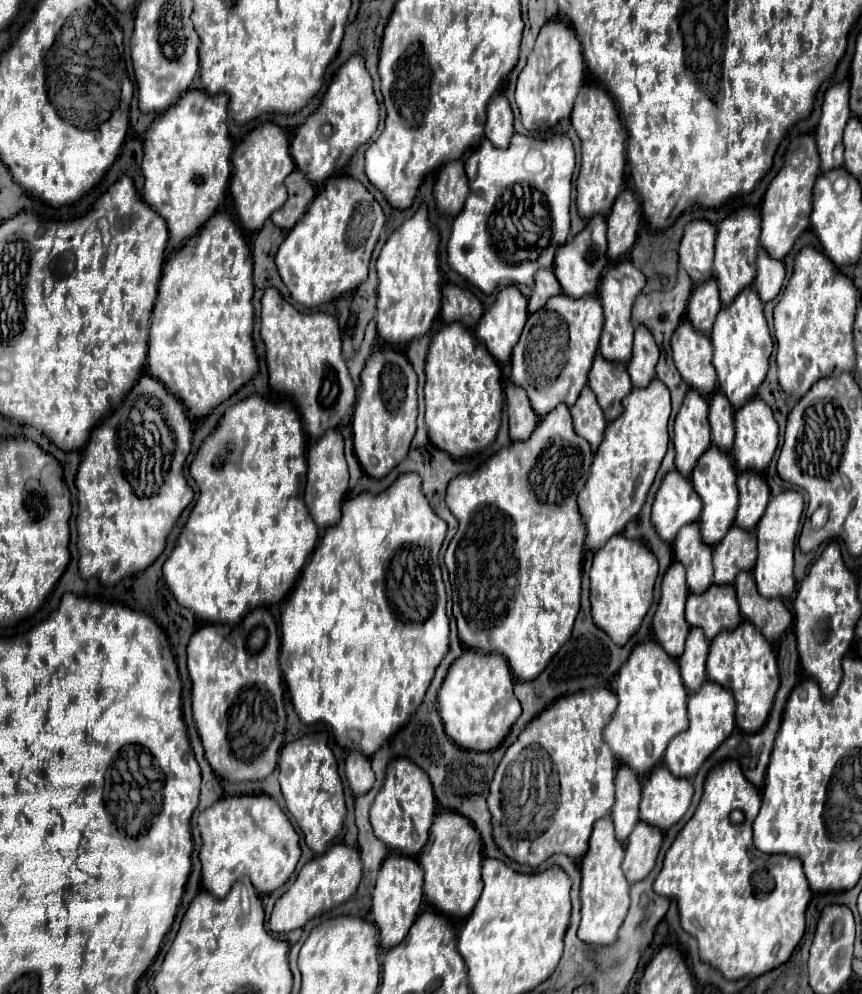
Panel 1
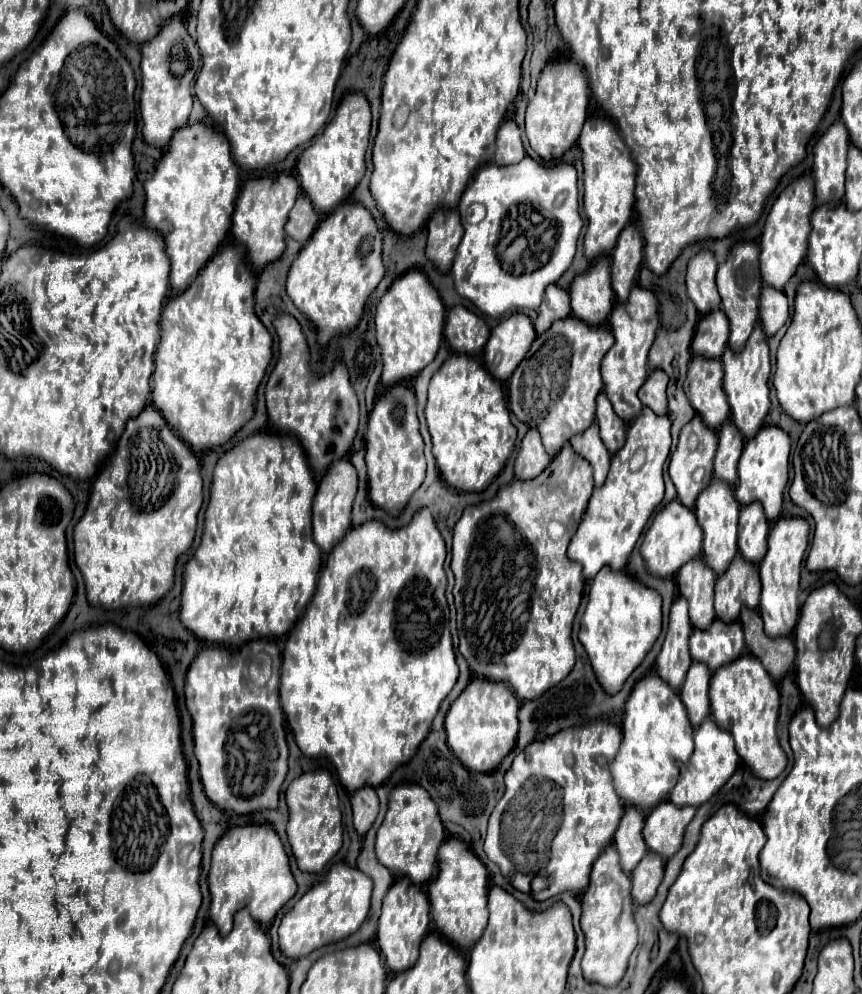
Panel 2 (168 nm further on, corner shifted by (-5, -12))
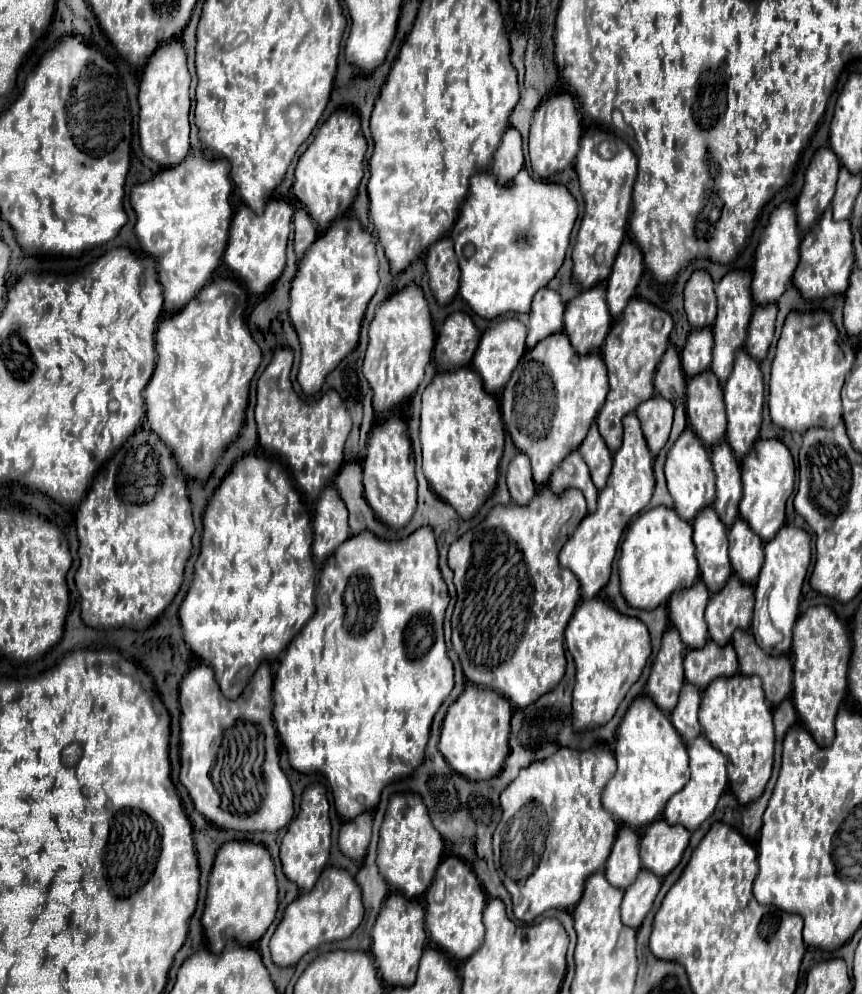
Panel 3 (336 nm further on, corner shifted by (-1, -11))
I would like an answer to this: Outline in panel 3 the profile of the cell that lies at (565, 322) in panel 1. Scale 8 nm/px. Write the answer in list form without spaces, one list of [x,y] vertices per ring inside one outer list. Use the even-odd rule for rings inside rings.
[[[564,332],[542,340],[522,356],[502,392],[500,408],[516,450],[530,458],[532,478],[538,486],[548,484],[560,462],[582,444],[606,400],[606,394],[608,378],[602,356],[576,356],[576,352],[568,348]]]

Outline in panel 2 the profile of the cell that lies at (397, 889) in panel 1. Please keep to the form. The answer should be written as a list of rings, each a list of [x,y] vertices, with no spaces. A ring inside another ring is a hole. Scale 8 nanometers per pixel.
[[[408,877],[396,879],[392,889],[386,893],[382,901],[382,915],[378,921],[378,939],[376,939],[390,971],[400,973],[400,969],[408,969],[408,965],[416,961],[418,947],[420,941],[426,937],[428,925],[430,925],[430,901],[426,893],[418,885],[414,885]]]

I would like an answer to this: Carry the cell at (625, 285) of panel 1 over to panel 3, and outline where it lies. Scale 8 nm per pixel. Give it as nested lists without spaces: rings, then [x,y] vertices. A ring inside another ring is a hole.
[[[632,298],[628,302],[628,308],[624,310],[624,320],[614,322],[610,334],[606,336],[604,348],[602,348],[602,360],[608,370],[610,390],[606,396],[606,402],[596,418],[598,432],[604,438],[604,444],[610,452],[616,452],[620,448],[622,440],[622,418],[628,412],[634,412],[640,402],[650,400],[656,396],[654,390],[654,372],[658,366],[658,360],[668,348],[668,338],[672,332],[672,316],[656,306],[652,306],[646,300]],[[662,318],[664,324],[656,324],[656,330],[652,328],[654,320]]]

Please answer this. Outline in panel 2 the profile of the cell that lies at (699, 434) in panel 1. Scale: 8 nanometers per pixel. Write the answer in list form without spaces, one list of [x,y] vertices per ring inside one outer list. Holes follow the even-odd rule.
[[[696,415],[692,421],[688,421],[688,425],[684,425],[684,429],[680,431],[680,441],[678,441],[678,447],[676,451],[672,453],[670,457],[670,465],[668,465],[668,473],[670,473],[670,479],[676,487],[676,493],[678,493],[678,501],[684,503],[686,507],[694,507],[694,501],[696,497],[700,495],[700,491],[712,481],[714,477],[714,457],[716,457],[716,431],[710,429],[702,419],[700,415]],[[702,469],[702,475],[700,477],[694,477],[698,471]]]

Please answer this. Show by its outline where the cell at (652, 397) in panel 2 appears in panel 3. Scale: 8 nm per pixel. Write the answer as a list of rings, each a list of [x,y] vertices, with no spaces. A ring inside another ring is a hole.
[[[654,396],[652,400],[646,400],[644,404],[638,406],[636,416],[642,424],[642,434],[646,438],[648,450],[656,458],[658,452],[666,446],[666,442],[670,438],[674,408],[668,400],[660,398],[660,396]]]

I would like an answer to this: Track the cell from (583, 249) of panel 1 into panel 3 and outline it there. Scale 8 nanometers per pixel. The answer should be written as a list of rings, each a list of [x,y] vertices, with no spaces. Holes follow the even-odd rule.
[[[604,288],[582,290],[568,306],[564,316],[564,334],[578,354],[598,352],[612,326],[612,316],[604,300]]]

